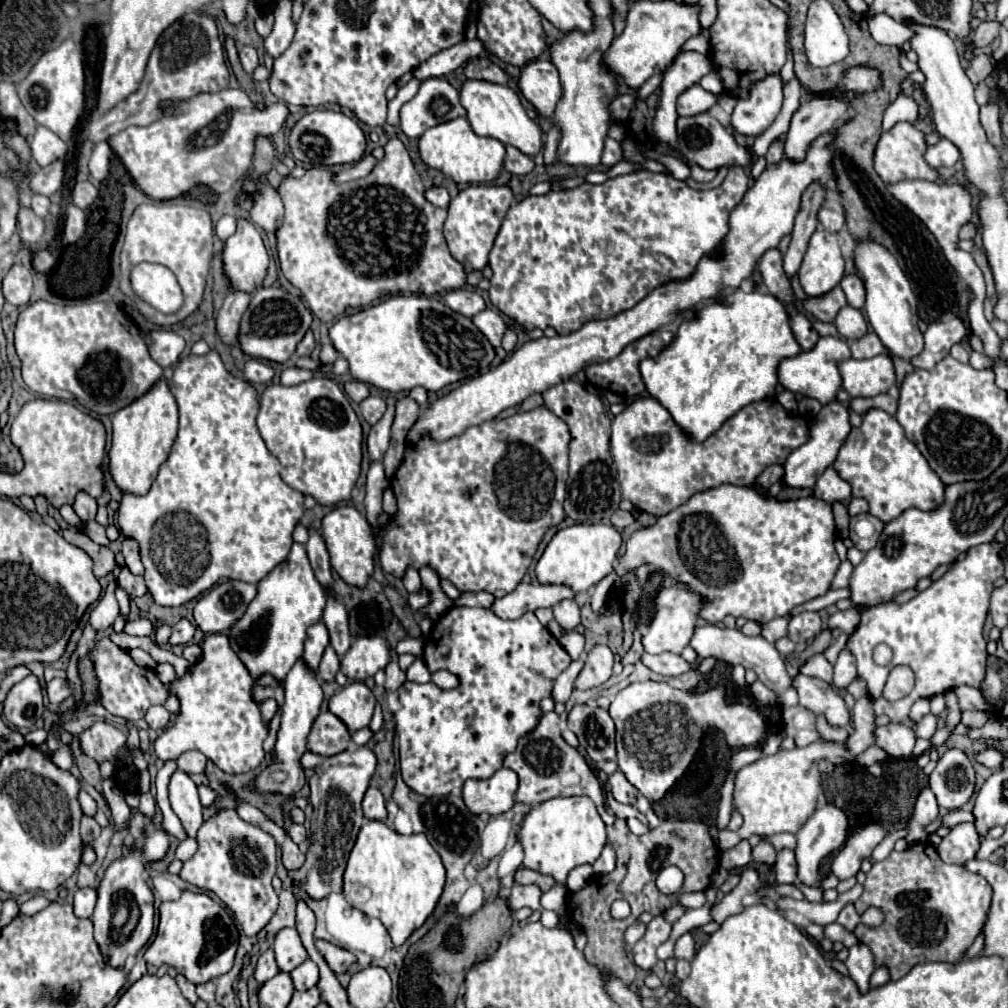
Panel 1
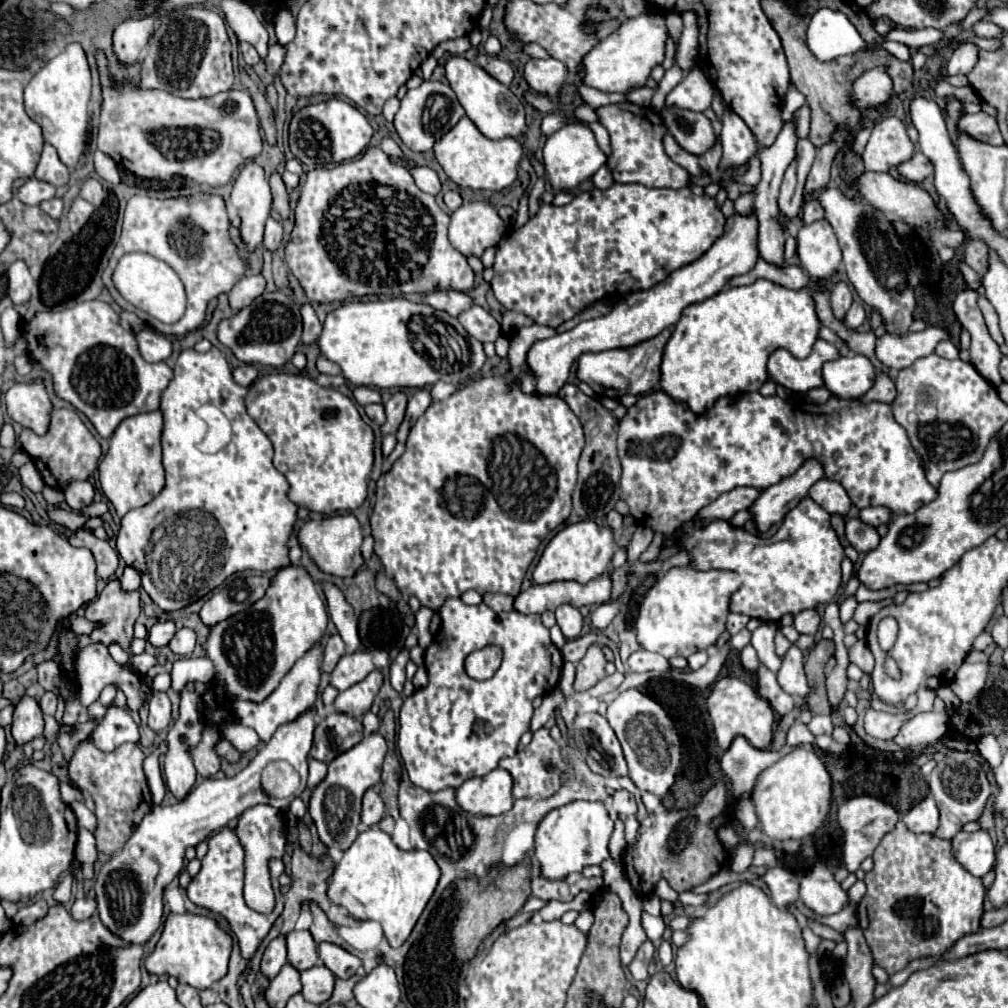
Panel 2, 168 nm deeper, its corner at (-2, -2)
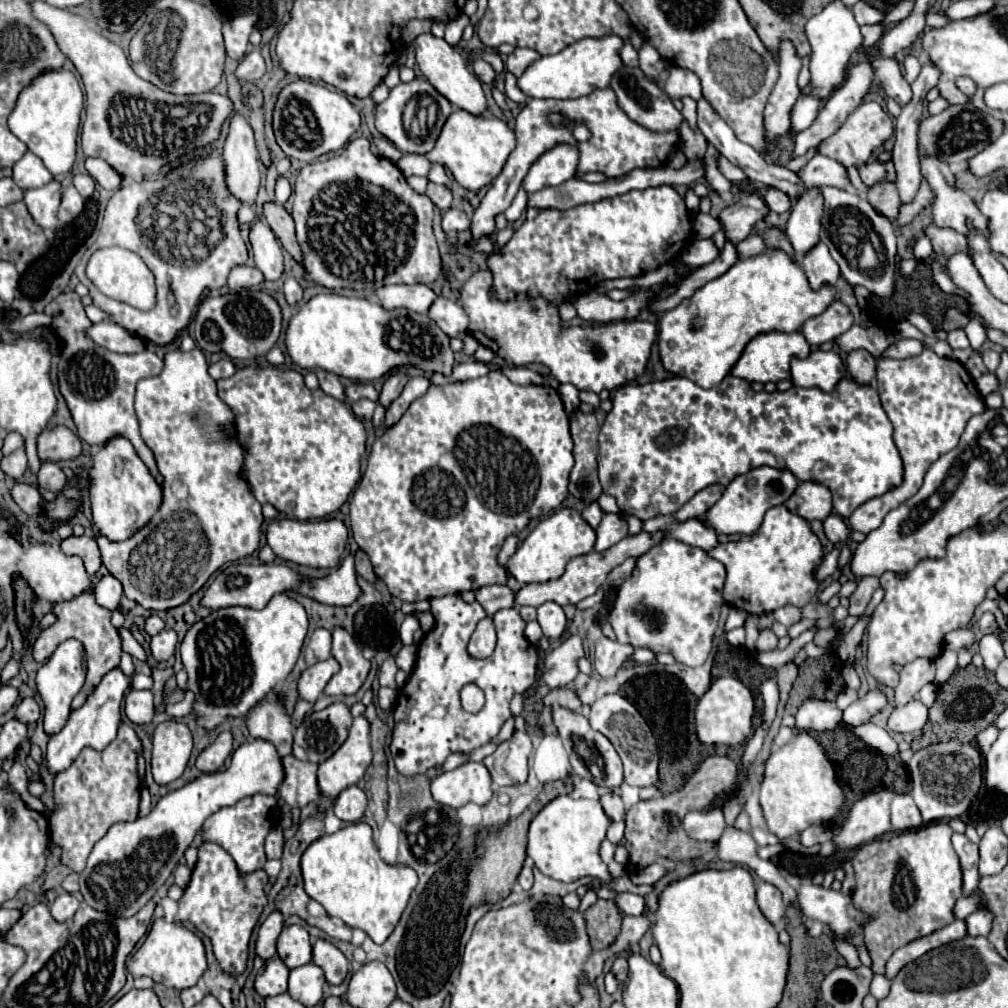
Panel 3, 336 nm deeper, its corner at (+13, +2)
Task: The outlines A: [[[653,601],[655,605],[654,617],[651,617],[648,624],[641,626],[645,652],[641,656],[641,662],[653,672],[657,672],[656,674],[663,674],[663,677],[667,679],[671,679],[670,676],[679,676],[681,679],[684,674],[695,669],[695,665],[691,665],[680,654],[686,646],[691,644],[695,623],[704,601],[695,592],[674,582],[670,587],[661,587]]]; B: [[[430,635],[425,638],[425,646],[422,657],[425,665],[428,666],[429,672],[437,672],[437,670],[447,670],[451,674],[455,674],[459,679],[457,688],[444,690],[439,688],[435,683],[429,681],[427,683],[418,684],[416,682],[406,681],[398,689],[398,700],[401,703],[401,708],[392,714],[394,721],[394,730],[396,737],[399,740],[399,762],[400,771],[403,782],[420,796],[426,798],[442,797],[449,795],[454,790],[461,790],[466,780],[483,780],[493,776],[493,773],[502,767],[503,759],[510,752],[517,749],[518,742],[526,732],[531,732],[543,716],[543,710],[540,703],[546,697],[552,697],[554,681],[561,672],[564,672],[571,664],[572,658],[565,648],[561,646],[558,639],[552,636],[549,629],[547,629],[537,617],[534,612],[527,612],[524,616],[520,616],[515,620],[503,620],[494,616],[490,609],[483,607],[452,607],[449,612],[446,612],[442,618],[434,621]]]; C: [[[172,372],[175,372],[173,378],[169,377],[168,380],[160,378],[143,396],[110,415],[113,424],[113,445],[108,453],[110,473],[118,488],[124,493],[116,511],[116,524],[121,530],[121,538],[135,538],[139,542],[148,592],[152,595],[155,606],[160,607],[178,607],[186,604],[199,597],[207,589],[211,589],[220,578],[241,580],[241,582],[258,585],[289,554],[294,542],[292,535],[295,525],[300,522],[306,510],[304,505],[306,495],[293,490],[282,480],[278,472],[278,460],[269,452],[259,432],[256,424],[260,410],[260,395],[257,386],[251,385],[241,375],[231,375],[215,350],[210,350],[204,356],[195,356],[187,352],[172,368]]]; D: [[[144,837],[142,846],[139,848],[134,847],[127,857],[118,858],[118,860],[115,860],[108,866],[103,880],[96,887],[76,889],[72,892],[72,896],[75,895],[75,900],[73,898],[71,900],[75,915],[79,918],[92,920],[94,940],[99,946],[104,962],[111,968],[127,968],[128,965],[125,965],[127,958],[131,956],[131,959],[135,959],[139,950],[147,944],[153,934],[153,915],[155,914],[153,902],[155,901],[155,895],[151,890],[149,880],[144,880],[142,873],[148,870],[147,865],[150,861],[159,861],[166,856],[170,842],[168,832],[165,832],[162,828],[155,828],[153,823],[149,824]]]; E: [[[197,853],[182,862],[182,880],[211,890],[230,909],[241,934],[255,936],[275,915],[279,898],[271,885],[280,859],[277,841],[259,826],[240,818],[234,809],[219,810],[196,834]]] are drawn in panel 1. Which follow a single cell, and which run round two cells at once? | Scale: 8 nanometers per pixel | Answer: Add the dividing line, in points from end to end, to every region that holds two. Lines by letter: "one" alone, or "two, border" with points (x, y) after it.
A: two, border (645, 653), (657, 654), (671, 651), (679, 654)
B: one
C: two, border (168, 380), (167, 384), (177, 407), (176, 437), (148, 491), (143, 494), (124, 493)
D: two, border (96, 887), (97, 898), (90, 919)
E: one

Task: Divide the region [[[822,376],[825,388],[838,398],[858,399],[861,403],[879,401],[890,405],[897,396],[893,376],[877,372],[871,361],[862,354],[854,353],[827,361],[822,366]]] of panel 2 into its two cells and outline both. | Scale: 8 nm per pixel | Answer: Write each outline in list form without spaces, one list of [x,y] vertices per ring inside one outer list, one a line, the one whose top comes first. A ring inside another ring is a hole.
[[[862,354],[840,356],[822,366],[823,384],[838,398],[859,399],[871,389],[876,369]]]
[[[878,371],[871,389],[867,390],[867,393],[864,396],[860,396],[858,400],[861,403],[879,401],[890,405],[896,396],[896,384],[893,376],[887,375],[886,372]]]

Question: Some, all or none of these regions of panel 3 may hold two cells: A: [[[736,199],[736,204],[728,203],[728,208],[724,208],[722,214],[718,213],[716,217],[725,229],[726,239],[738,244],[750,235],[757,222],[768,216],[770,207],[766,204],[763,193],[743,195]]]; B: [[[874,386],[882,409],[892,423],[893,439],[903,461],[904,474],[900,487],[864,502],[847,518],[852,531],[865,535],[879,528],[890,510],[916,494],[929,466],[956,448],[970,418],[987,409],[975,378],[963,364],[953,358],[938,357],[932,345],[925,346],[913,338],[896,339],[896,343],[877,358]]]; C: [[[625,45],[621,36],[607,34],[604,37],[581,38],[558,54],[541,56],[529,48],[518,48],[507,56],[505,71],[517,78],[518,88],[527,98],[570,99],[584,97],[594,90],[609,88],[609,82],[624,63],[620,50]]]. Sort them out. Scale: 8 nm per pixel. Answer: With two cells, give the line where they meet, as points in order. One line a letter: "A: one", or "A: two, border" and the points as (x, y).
A: one
B: two, border (926, 346), (919, 353), (910, 357), (899, 359), (882, 357)
C: two, border (541, 56), (529, 66), (519, 78)

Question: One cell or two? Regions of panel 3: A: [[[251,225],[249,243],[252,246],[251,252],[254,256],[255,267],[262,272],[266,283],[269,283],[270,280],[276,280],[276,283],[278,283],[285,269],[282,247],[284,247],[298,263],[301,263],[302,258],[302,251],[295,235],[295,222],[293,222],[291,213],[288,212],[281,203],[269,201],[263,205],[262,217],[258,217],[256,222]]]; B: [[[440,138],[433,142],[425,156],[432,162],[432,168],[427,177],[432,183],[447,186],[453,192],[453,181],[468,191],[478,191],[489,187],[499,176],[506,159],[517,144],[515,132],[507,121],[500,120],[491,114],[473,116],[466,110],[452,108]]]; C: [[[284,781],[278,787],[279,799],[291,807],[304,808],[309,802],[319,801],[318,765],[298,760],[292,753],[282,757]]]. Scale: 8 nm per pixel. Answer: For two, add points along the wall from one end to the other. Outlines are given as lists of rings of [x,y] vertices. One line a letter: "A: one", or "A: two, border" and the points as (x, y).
A: two, border (262, 216), (277, 237), (281, 247)
B: two, border (433, 163), (439, 163), (446, 170), (452, 181)
C: one

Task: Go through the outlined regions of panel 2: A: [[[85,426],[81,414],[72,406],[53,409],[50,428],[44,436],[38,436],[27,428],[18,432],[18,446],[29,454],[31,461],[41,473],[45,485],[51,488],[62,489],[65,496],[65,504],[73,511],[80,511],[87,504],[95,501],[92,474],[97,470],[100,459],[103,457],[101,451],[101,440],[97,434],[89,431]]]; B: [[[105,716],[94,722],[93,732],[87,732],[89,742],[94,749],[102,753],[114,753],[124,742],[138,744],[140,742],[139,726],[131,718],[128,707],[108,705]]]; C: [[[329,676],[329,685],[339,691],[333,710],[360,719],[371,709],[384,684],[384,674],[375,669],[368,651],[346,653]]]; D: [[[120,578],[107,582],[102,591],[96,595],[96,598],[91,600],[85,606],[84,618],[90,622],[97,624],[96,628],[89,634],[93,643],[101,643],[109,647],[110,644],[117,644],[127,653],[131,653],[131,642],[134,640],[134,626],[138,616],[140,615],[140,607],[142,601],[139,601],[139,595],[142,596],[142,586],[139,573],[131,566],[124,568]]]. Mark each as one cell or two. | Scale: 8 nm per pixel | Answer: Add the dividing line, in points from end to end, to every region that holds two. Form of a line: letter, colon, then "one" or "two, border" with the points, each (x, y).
A: two, border (90, 480), (73, 478), (61, 488)
B: one
C: two, border (374, 669), (369, 671), (359, 681), (339, 692)
D: two, border (119, 578), (119, 585), (125, 592), (131, 590), (140, 591)

